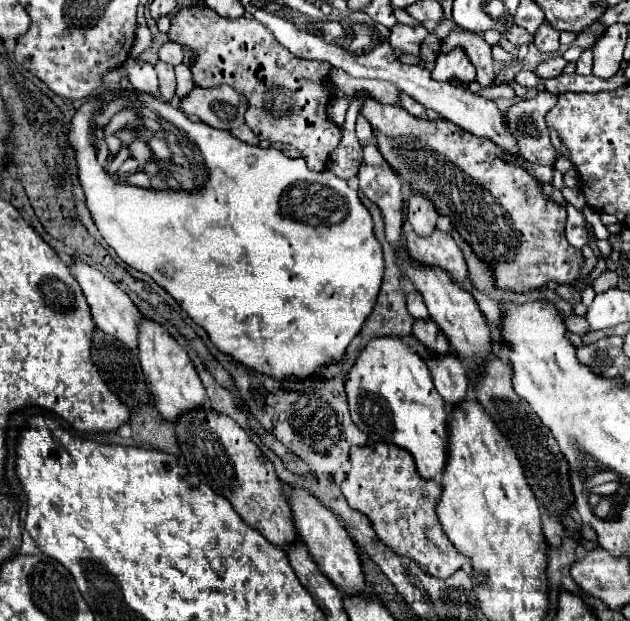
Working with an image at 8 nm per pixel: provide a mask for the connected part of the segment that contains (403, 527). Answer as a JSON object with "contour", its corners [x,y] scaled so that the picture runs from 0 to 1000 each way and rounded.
{"contour":[[[613,712],[559,718],[556,747],[559,754],[540,783],[543,795],[556,818],[575,824],[590,841],[594,857],[613,879],[635,895],[654,899],[692,931],[711,931],[743,905],[740,895],[724,889],[695,844],[689,812],[702,792],[698,779],[689,773],[673,773],[663,763],[651,728]]]}

